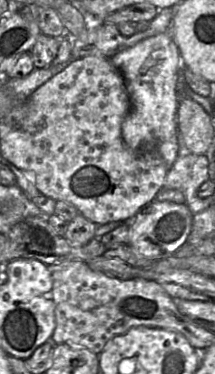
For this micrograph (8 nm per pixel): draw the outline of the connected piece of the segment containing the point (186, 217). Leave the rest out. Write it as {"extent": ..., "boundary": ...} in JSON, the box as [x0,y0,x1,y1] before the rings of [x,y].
{"extent":[128,201,193,260],"boundary":[[[153,201],[130,221],[128,245],[136,255],[150,260],[172,256],[188,239],[193,224],[193,213],[185,204],[171,201]]]}

